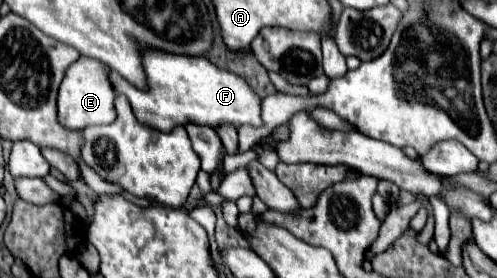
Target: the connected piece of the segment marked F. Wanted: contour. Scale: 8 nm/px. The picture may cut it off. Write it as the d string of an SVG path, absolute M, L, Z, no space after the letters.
M142 50L142 68L146 74L146 88L132 88L128 80L118 76L114 70L108 70L108 78L116 94L124 94L130 100L134 116L144 126L156 130L172 130L180 124L202 124L218 126L222 122L240 126L262 126L260 118L260 98L246 84L244 78L226 72L202 56L180 56L164 50Z

